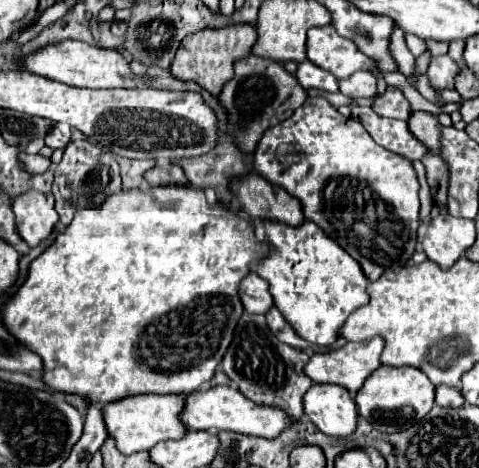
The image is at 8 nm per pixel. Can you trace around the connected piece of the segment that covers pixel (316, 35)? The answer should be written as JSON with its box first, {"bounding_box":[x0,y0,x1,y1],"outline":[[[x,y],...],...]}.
{"bounding_box":[306,25,376,81],"outline":[[[332,25],[312,27],[308,31],[306,47],[308,47],[308,59],[314,65],[330,71],[338,81],[348,79],[352,73],[360,69],[366,69],[366,71],[376,69],[376,61],[360,53],[354,41],[340,37],[336,29],[332,29]]]}

